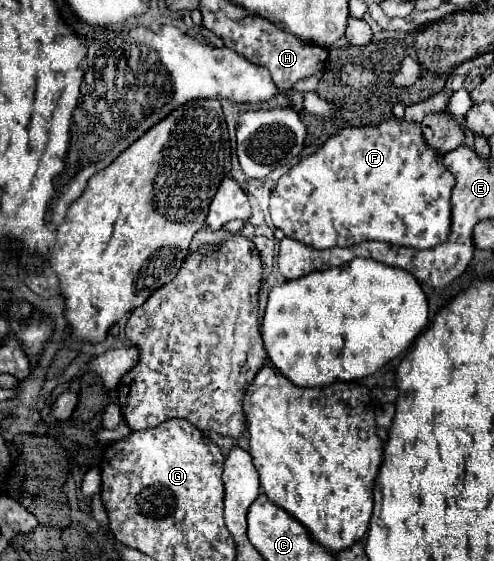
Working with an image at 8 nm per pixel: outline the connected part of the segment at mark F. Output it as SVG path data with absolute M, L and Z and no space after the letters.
M384 119L380 125L342 127L316 153L302 157L282 175L270 195L272 223L288 237L314 249L348 247L362 241L384 241L414 249L430 249L450 235L450 193L456 177L442 163L442 155L428 147L420 123Z

